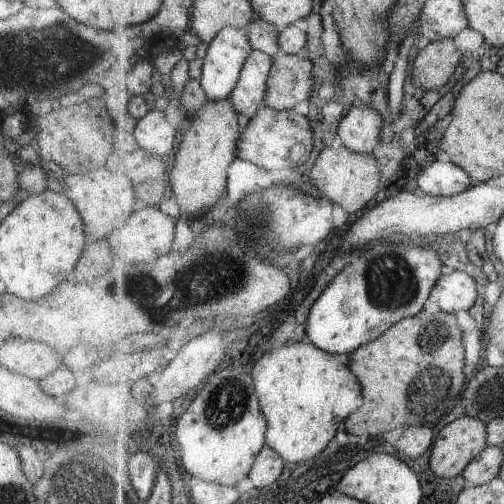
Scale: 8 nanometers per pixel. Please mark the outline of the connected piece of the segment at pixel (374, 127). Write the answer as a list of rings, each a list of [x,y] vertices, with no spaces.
[[[354,106],[354,108],[350,110],[350,114],[342,117],[340,121],[338,134],[350,150],[354,150],[354,152],[358,154],[375,153],[378,145],[383,141],[383,130],[385,126],[385,120],[378,110],[366,108],[366,106]]]

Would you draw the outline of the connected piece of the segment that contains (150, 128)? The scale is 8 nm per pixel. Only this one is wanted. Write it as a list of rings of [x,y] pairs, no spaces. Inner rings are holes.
[[[163,104],[154,107],[143,119],[131,124],[141,147],[152,154],[167,158],[167,154],[176,144],[176,128],[168,122]]]

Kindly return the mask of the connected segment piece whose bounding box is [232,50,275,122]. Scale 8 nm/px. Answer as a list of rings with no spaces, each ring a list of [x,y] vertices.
[[[255,50],[242,70],[238,88],[232,94],[234,108],[252,122],[260,108],[266,105],[266,94],[270,84],[270,74],[274,70],[275,57],[261,50]]]

